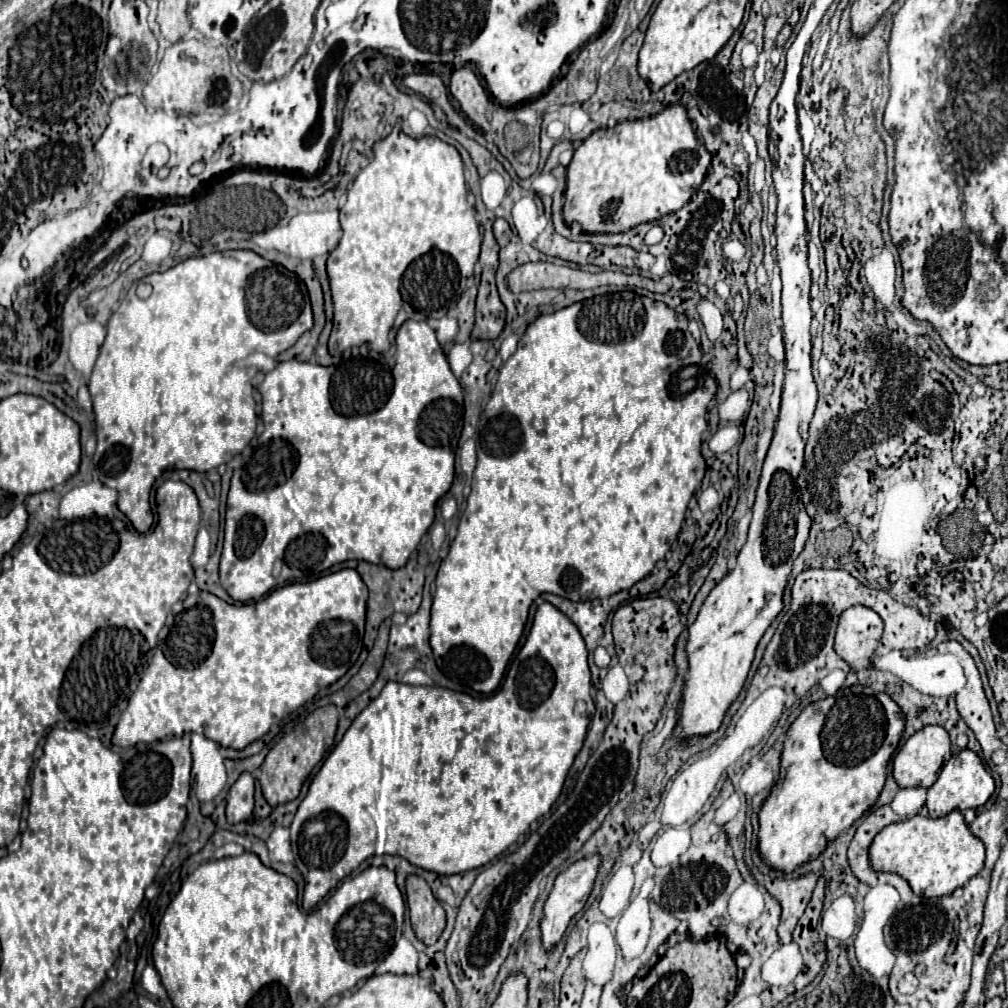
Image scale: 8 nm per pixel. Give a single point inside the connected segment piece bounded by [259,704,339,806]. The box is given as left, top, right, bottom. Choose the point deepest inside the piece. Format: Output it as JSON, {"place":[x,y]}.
{"place":[284,770]}

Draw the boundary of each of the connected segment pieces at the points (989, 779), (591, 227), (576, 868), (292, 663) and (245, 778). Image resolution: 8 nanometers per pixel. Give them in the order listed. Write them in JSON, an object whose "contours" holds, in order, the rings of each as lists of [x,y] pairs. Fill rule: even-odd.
{"contours":[[[[961,750],[953,754],[941,768],[937,782],[927,790],[927,810],[931,818],[941,818],[949,814],[951,810],[967,810],[967,808],[979,808],[983,806],[995,790],[993,776],[985,770],[981,758],[973,750]]],[[[671,104],[651,118],[625,120],[613,128],[595,130],[589,138],[581,142],[581,146],[573,154],[573,160],[567,166],[563,218],[567,224],[581,224],[581,228],[591,234],[619,234],[639,224],[655,222],[669,212],[677,212],[689,202],[693,192],[701,186],[709,164],[711,154],[705,144],[695,136],[687,112],[679,104]]],[[[593,854],[593,856],[587,856],[583,860],[577,860],[573,862],[567,870],[563,870],[557,880],[555,880],[555,886],[545,902],[545,916],[541,920],[541,932],[543,932],[543,944],[545,948],[553,948],[565,934],[565,928],[569,926],[571,918],[583,910],[591,890],[593,890],[593,884],[595,884],[595,878],[597,878],[597,872],[599,872],[599,866],[601,866],[601,856],[599,854]]],[[[345,568],[345,570],[337,570],[331,572],[327,576],[321,576],[317,580],[311,582],[295,582],[295,584],[287,584],[281,586],[277,590],[273,590],[269,596],[265,596],[259,602],[253,604],[227,604],[225,600],[217,598],[211,592],[199,592],[199,600],[195,606],[185,608],[183,612],[179,612],[175,616],[173,626],[169,628],[169,636],[159,644],[159,648],[155,650],[155,656],[149,662],[149,668],[145,670],[145,676],[141,678],[137,690],[131,694],[129,704],[125,708],[125,712],[121,714],[121,720],[113,732],[113,744],[115,746],[133,746],[137,742],[155,742],[168,736],[181,736],[185,732],[195,732],[195,724],[203,724],[203,734],[207,738],[211,738],[213,742],[217,742],[219,746],[225,748],[235,748],[241,750],[247,744],[251,744],[253,740],[261,738],[263,734],[269,732],[269,728],[273,726],[273,720],[285,718],[293,708],[303,706],[305,702],[309,702],[321,688],[333,684],[335,680],[339,680],[357,660],[361,648],[363,648],[363,630],[365,630],[365,600],[367,600],[367,588],[359,576],[357,570],[353,568]],[[211,622],[213,622],[213,630],[215,630],[215,638],[213,638],[213,646],[211,646]]],[[[243,772],[237,782],[231,786],[227,796],[227,822],[239,824],[253,816],[253,794],[255,780],[249,772]]]]}

